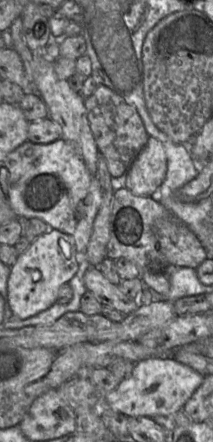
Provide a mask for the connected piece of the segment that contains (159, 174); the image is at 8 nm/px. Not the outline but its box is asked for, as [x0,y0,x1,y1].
[121,138,167,197]

